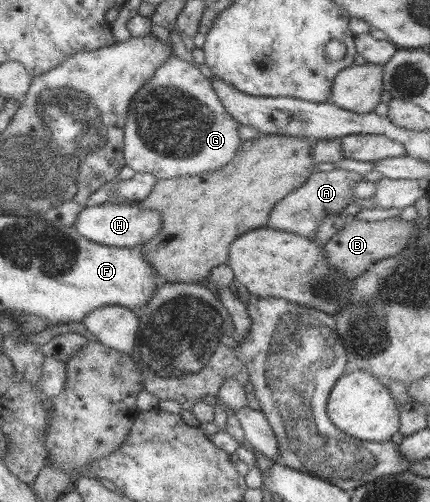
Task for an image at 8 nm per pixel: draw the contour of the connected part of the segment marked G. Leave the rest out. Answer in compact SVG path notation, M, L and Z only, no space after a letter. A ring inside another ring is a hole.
M175 55L165 58L163 64L155 69L149 82L145 82L143 87L135 92L129 106L127 106L127 114L125 114L125 126L123 126L123 159L124 165L133 169L135 173L147 173L151 174L155 180L166 180L176 177L195 177L196 174L203 174L205 172L209 173L218 170L220 167L226 166L235 156L236 151L239 149L239 144L242 140L239 137L240 124L229 116L229 113L225 111L219 97L215 95L213 87L211 87L211 81L207 79L197 67L185 60L179 59Z

